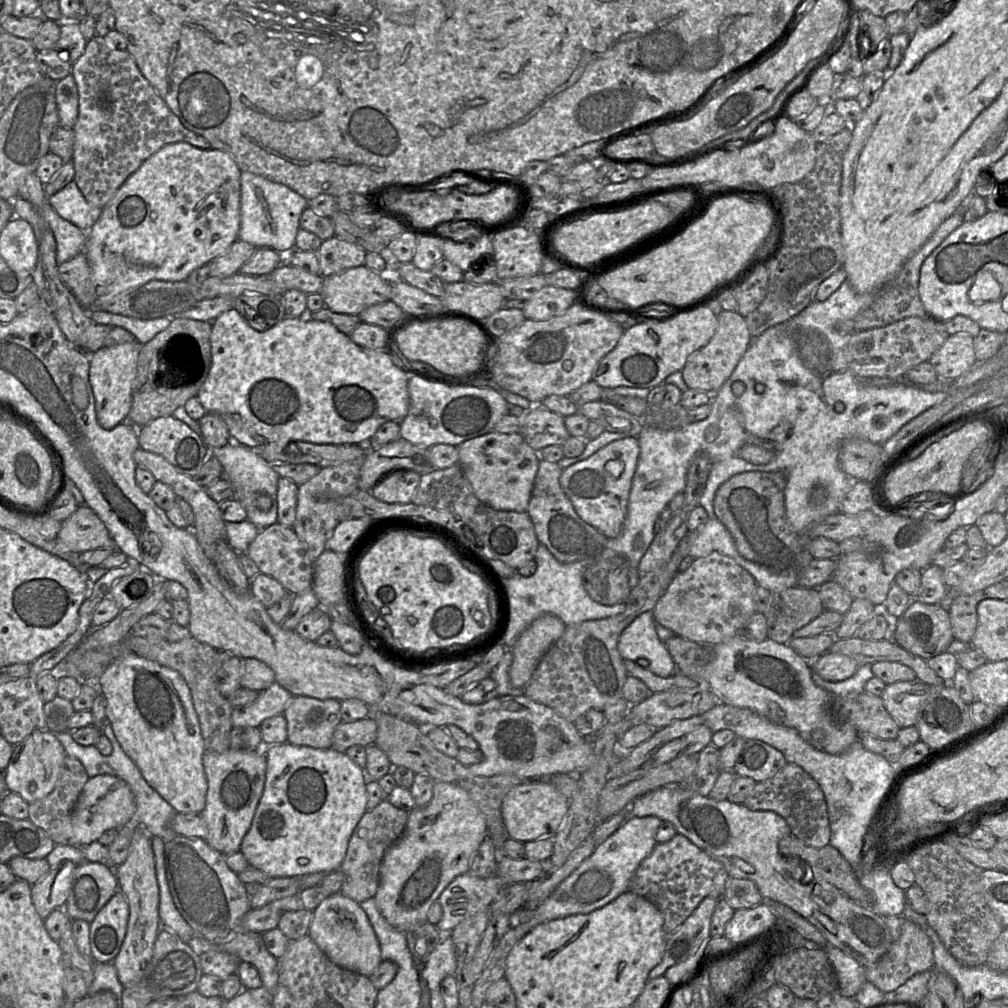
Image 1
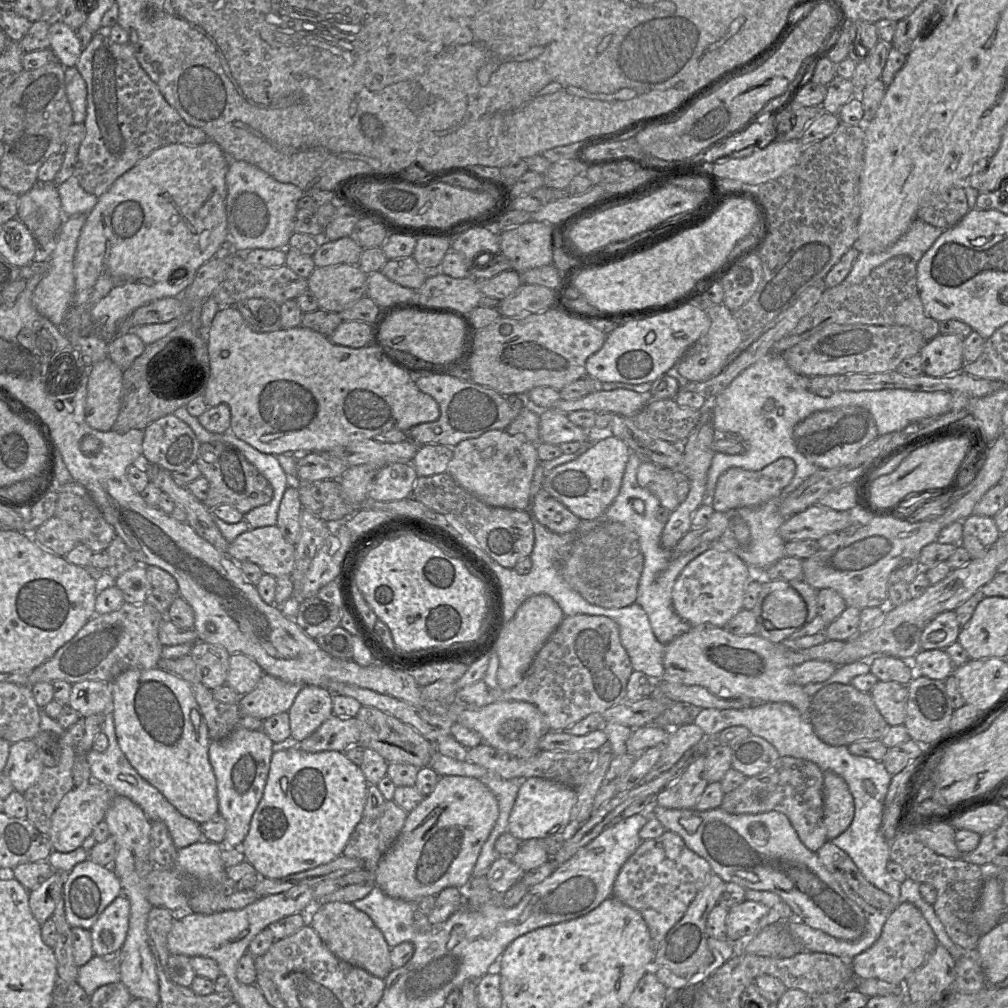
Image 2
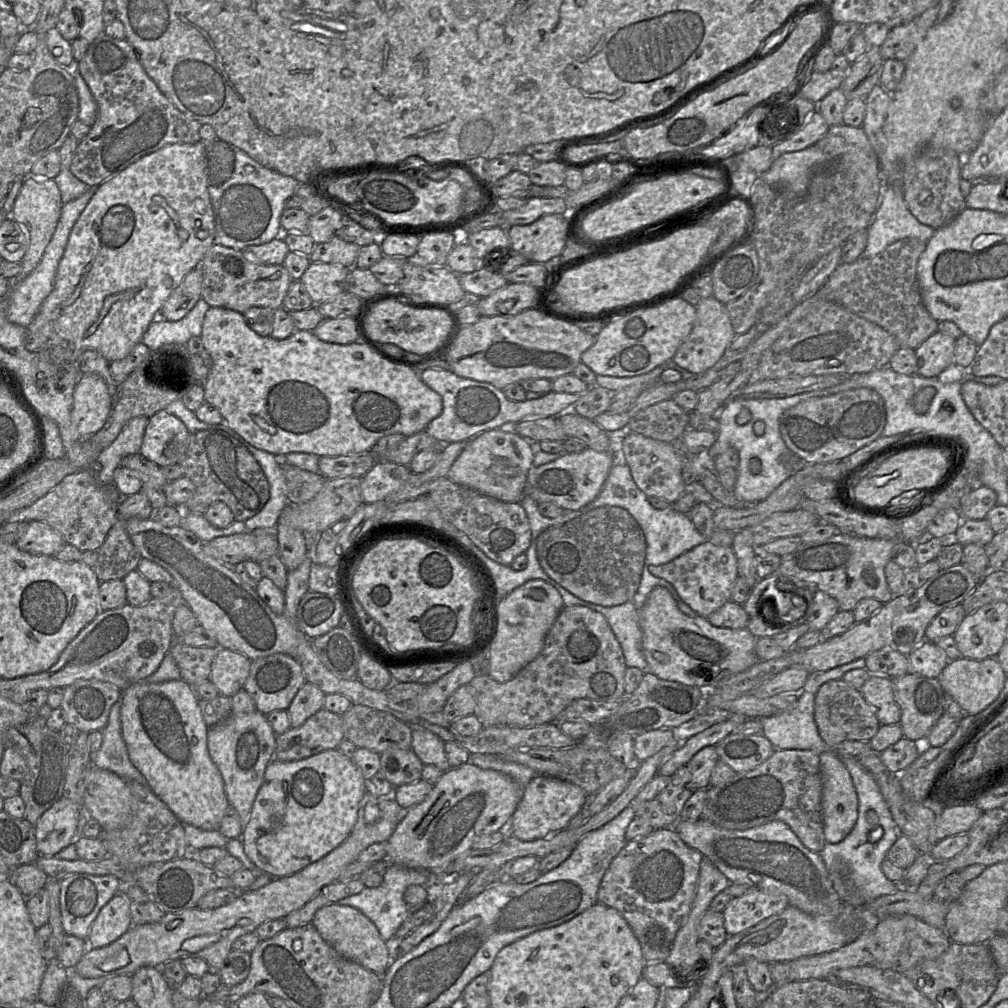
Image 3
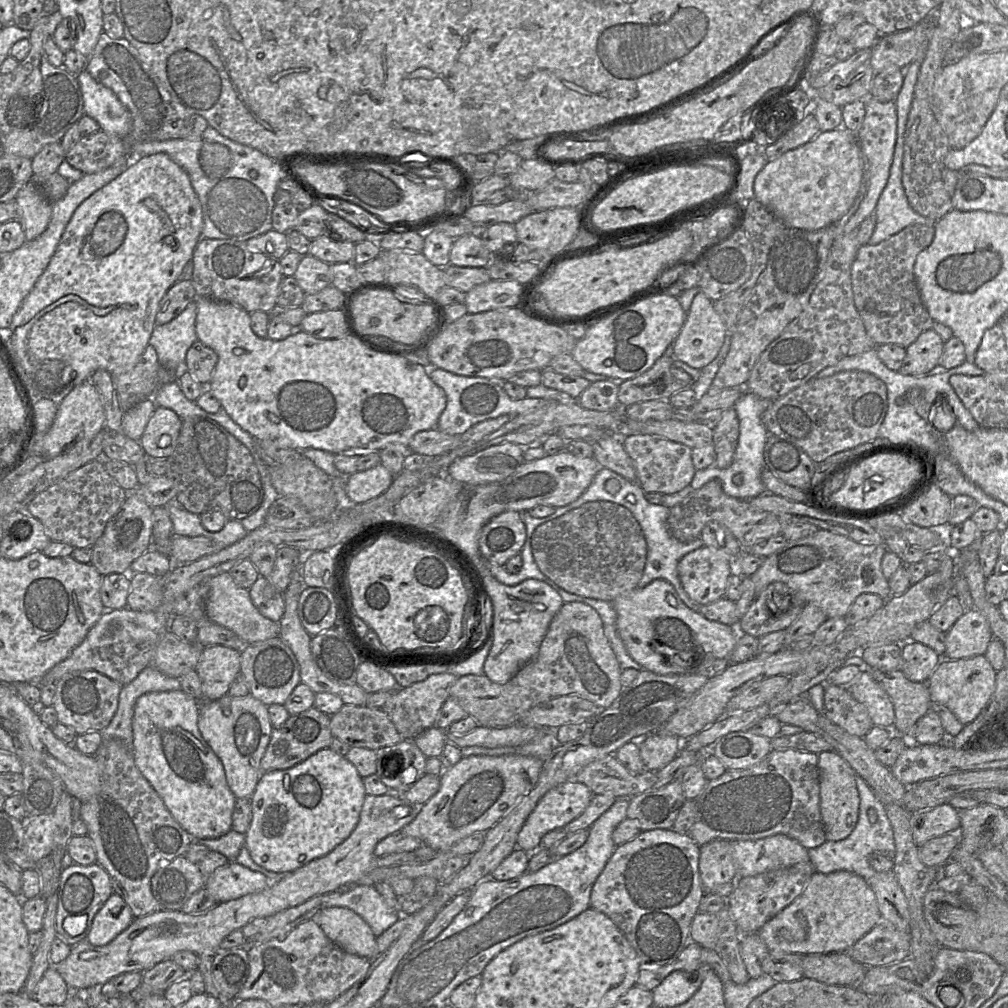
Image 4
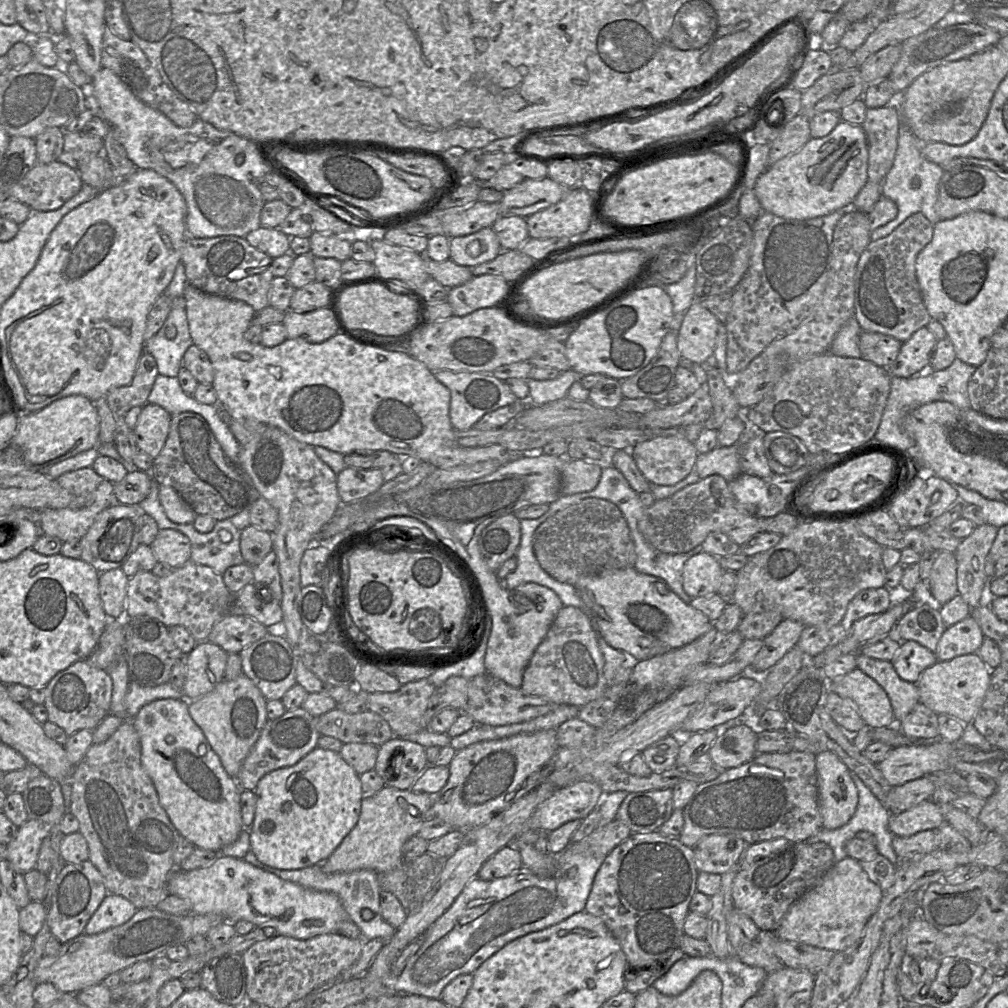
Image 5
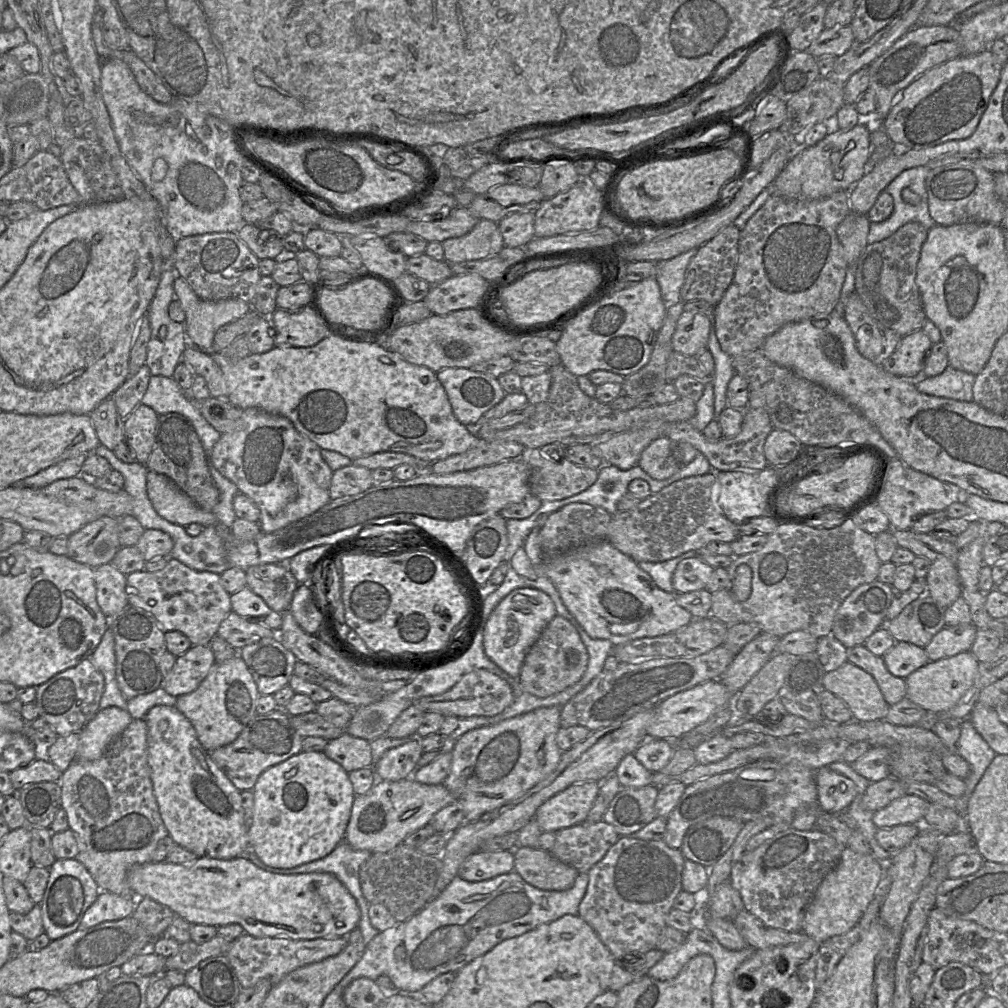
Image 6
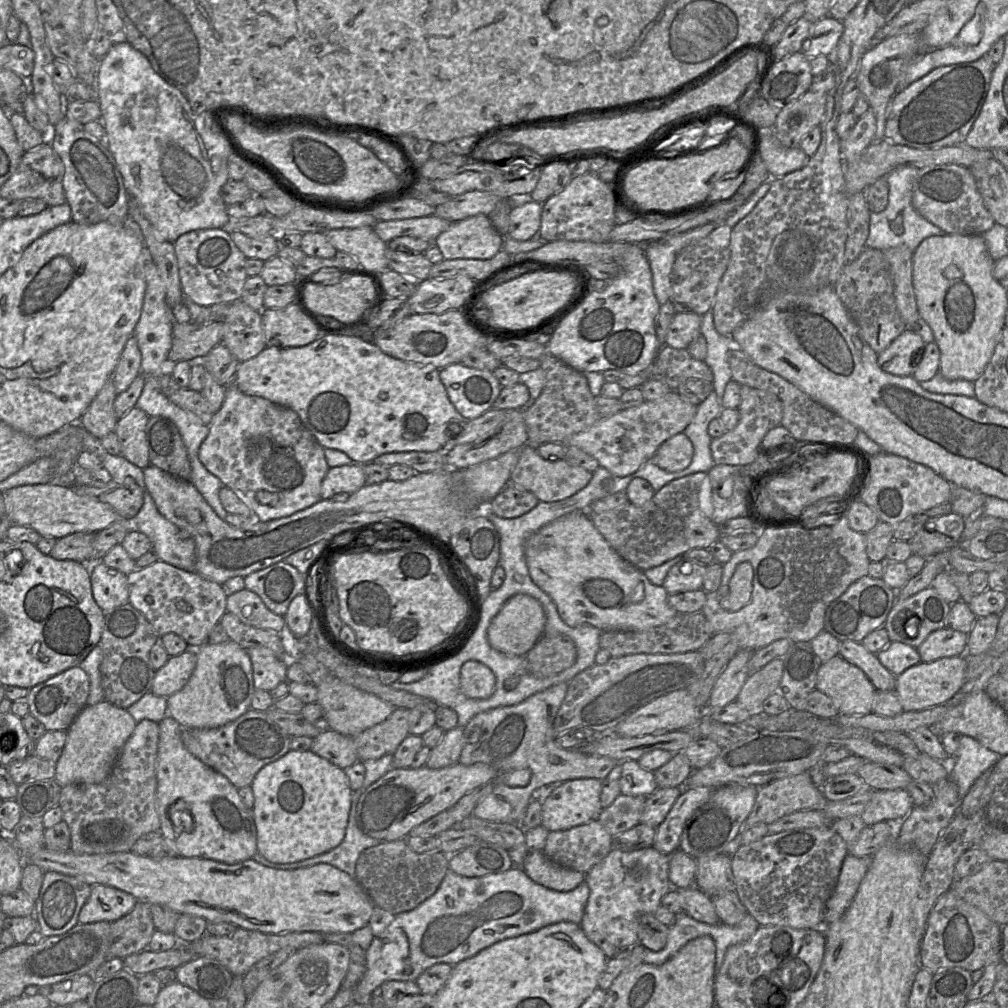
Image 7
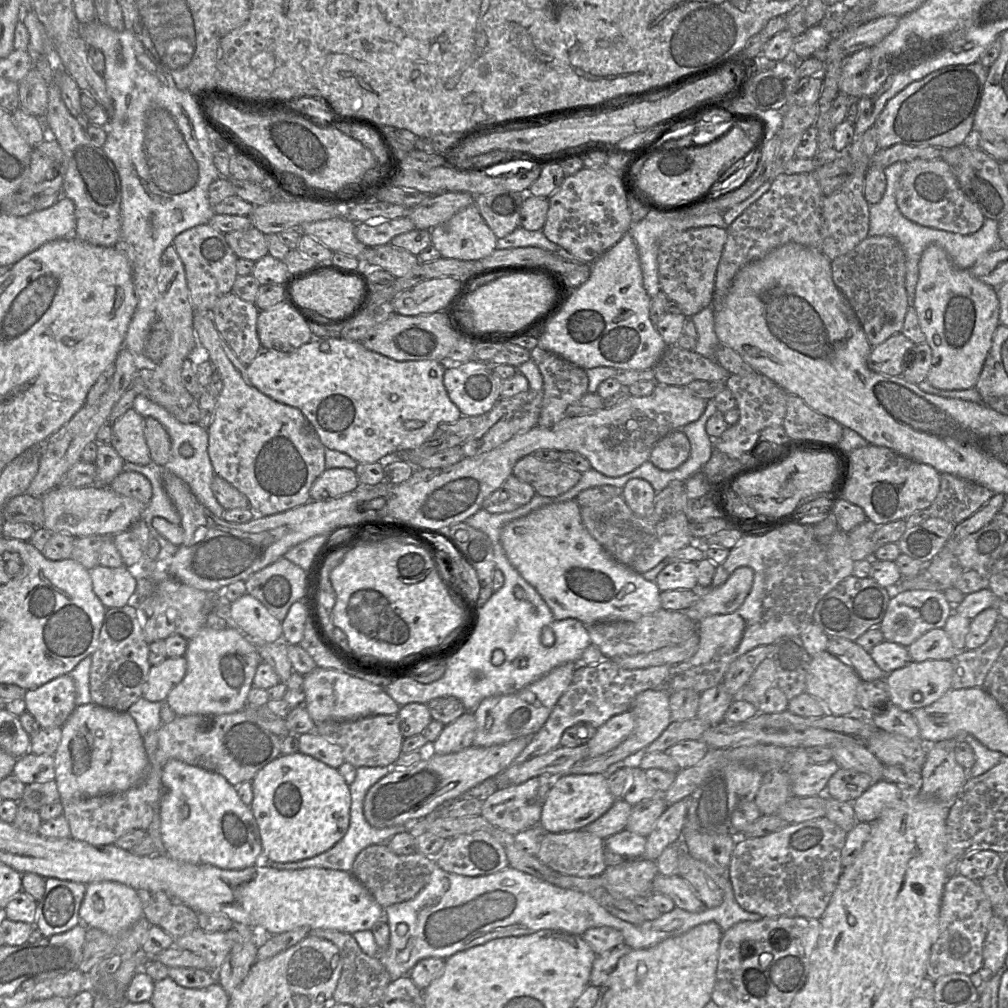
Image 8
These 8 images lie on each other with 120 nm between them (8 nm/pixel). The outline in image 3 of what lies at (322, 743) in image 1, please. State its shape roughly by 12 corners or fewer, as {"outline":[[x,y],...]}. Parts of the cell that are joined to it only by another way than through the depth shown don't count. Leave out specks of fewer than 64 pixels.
{"outline":[[305,682],[287,710],[290,728],[324,709],[325,693]]}

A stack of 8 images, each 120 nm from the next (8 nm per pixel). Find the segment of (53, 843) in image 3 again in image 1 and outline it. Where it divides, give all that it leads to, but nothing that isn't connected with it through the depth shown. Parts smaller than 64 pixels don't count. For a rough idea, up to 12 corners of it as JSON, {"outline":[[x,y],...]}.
{"outline":[[89,778],[71,815],[73,846],[136,821],[125,781]]}

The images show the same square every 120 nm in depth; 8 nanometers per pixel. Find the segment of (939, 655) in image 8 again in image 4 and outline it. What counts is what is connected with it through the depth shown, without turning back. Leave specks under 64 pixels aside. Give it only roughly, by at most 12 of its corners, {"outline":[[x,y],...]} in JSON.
{"outline":[[968,608],[946,632],[950,659],[984,655],[993,634]]}

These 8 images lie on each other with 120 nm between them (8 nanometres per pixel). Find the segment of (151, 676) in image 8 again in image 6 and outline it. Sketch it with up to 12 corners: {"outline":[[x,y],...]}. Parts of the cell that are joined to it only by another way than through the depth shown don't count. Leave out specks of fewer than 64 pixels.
{"outline":[[209,645],[176,658],[160,687],[176,698],[198,688],[214,664]]}

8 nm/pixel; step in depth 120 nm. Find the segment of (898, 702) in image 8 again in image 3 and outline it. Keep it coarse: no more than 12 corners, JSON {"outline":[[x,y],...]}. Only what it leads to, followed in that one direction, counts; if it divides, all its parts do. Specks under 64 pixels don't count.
{"outline":[[995,657],[949,661],[938,680],[974,715],[994,702],[1007,674]]}

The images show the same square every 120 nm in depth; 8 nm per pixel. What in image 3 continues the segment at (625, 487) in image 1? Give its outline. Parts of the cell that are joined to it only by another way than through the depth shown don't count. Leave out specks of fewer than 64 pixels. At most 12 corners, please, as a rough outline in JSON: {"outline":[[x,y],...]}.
{"outline":[[563,453],[531,469],[525,494],[579,510],[598,496],[614,453]]}

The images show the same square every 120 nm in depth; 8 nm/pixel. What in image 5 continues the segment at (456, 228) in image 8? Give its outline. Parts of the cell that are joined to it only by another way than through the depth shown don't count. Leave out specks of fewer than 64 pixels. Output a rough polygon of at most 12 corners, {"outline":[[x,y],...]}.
{"outline":[[492,227],[449,238],[450,257],[474,267],[502,247]]}

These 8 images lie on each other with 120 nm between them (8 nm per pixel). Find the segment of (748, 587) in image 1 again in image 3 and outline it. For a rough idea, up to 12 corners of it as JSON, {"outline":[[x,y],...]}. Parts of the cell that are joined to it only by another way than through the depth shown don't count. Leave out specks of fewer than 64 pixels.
{"outline":[[708,541],[650,566],[696,615],[731,600],[732,547]]}

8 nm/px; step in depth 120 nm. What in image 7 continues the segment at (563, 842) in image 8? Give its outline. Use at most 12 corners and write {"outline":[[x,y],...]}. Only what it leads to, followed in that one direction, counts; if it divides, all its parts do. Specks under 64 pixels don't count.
{"outline":[[597,819],[549,832],[543,853],[586,874],[614,847]]}

